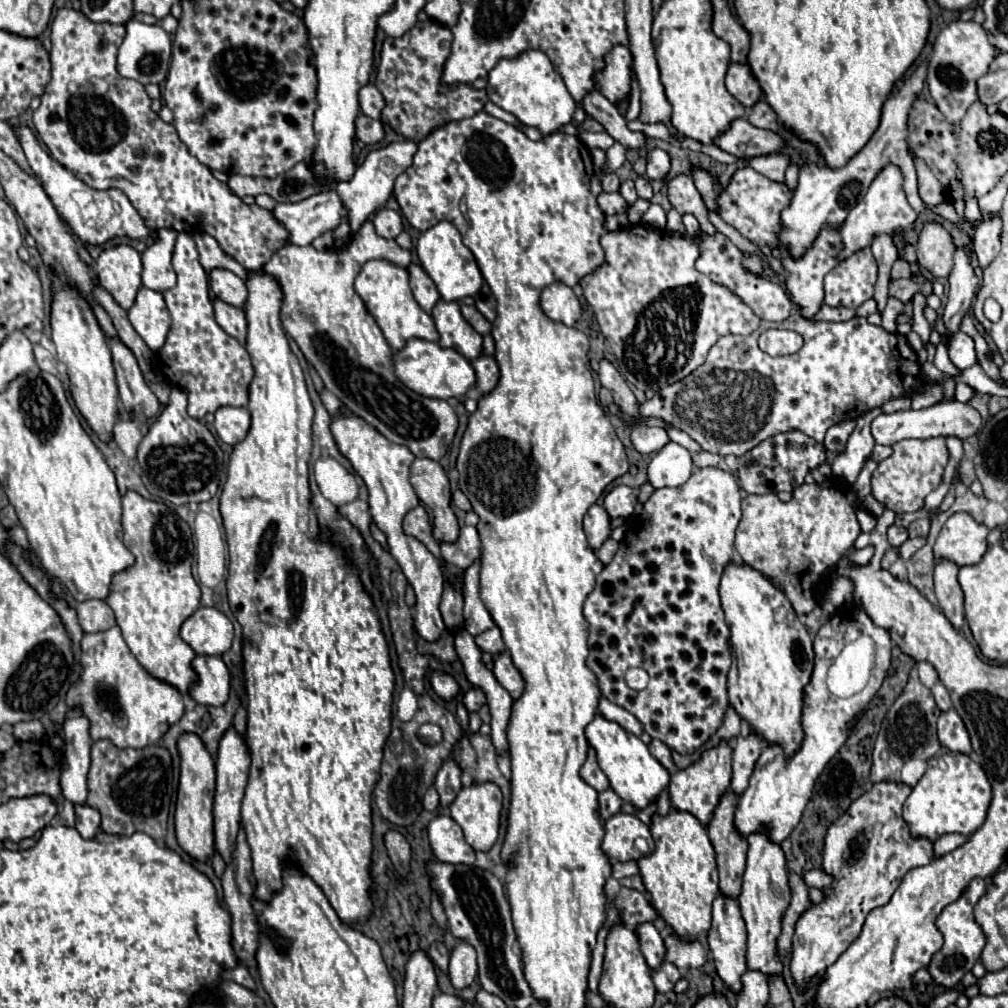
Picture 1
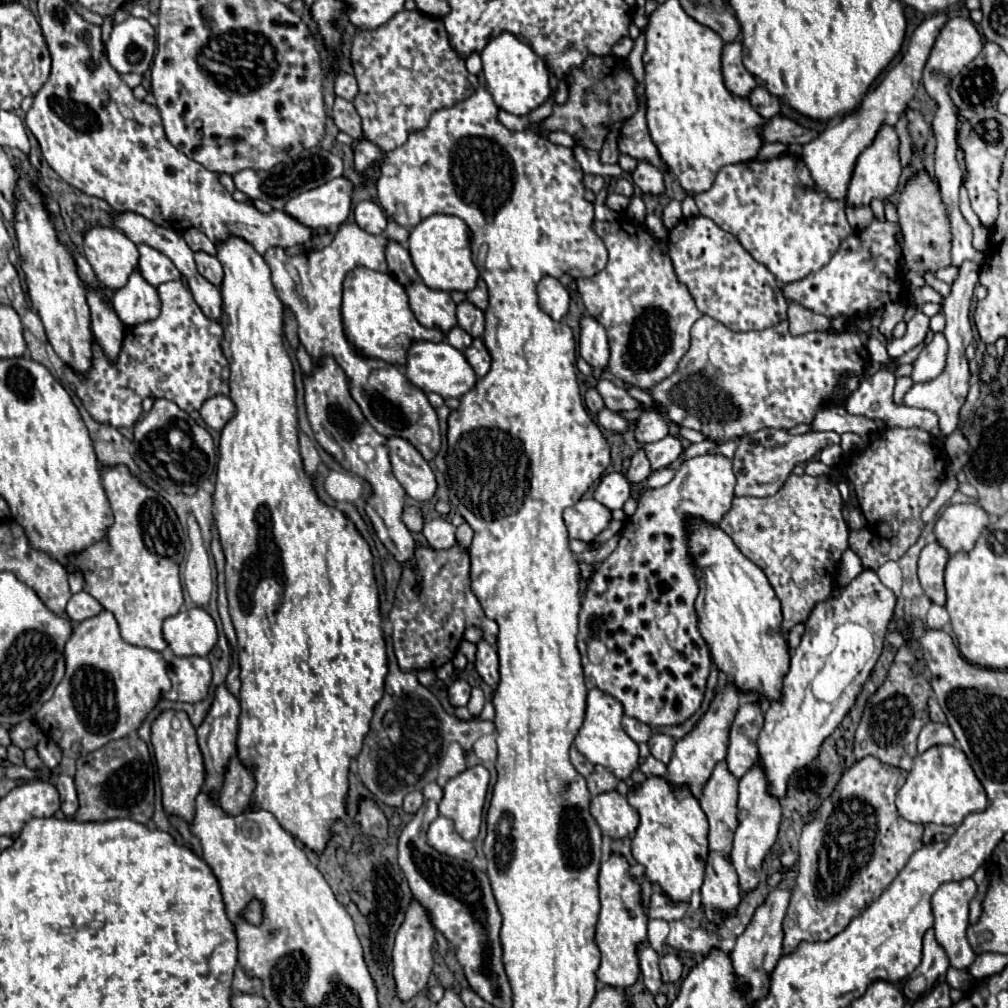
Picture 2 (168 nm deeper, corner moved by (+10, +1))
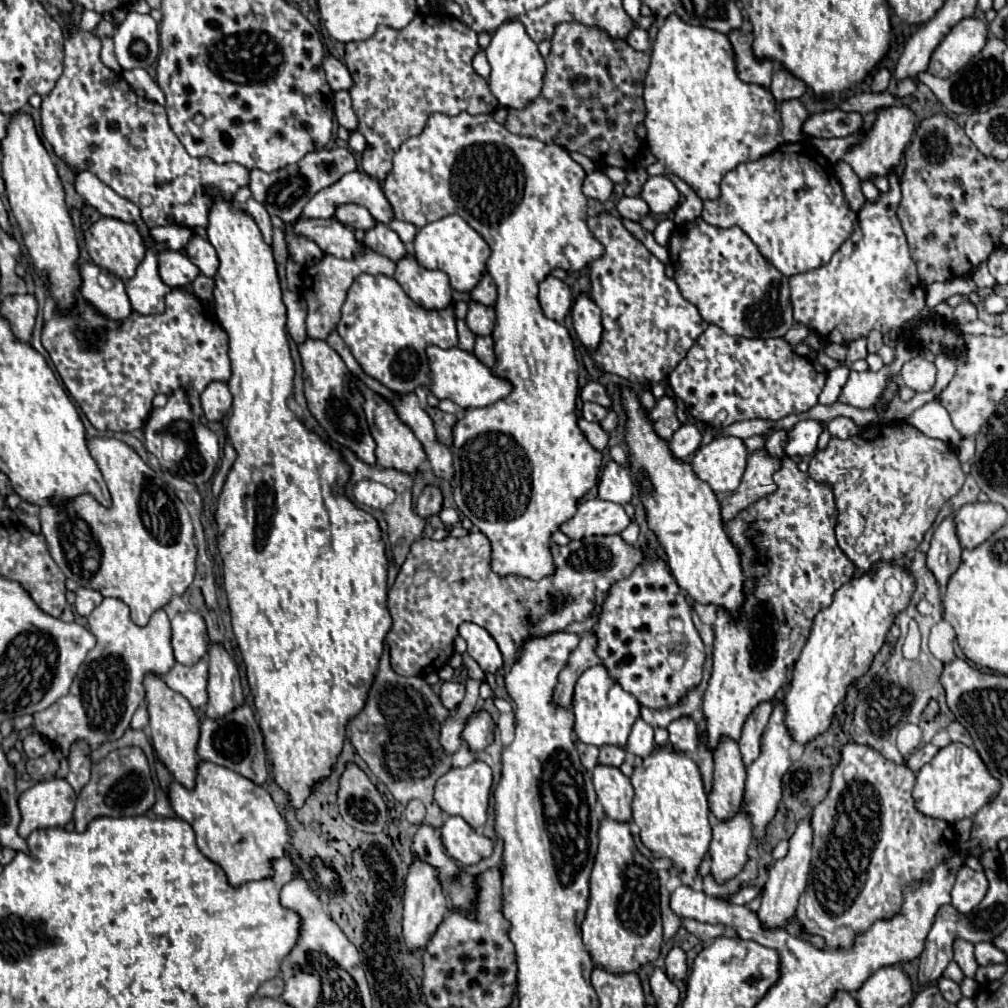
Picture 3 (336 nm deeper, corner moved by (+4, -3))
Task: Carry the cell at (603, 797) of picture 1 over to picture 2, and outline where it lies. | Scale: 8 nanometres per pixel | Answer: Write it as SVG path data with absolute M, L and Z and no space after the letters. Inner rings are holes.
M594 767L594 771L588 777L588 789L592 795L600 793L600 791L608 791L616 787L616 777L612 775L612 771L608 771L608 767Z

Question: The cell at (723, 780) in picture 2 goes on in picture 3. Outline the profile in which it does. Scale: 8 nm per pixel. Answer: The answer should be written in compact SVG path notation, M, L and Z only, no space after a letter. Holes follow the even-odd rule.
M722 739L714 751L714 781L708 793L710 811L718 821L728 821L742 811L746 769L734 741Z

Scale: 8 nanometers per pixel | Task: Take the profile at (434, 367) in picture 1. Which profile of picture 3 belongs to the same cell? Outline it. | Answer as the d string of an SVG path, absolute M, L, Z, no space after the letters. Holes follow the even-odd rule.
M428 347L428 365L430 365L430 387L428 391L438 399L450 399L460 407L488 407L510 393L510 383L498 379L486 365L482 365L474 353L462 351L458 347L442 349L442 347Z

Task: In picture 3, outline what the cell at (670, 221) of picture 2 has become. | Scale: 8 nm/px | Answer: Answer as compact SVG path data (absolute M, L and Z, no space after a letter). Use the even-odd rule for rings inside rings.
M676 13L664 19L658 37L654 41L650 69L644 79L644 103L646 103L646 131L648 147L656 155L656 163L647 167L649 176L674 173L684 179L696 195L706 199L716 199L720 195L722 177L744 161L756 161L770 151L778 149L782 139L780 115L776 115L774 97L758 85L746 85L738 79L734 67L734 53L726 35L698 25L684 23ZM768 121L776 121L780 135L774 135L774 127Z

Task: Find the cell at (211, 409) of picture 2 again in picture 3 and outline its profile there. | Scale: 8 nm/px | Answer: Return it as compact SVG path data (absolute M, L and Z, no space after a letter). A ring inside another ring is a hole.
M210 383L202 393L202 409L208 421L222 421L230 409L232 395L226 383Z

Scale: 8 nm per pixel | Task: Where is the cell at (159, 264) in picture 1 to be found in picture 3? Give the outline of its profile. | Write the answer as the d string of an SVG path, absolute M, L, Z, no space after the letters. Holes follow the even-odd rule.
M164 251L160 255L160 277L170 287L184 287L196 279L200 269L192 265L180 251Z

